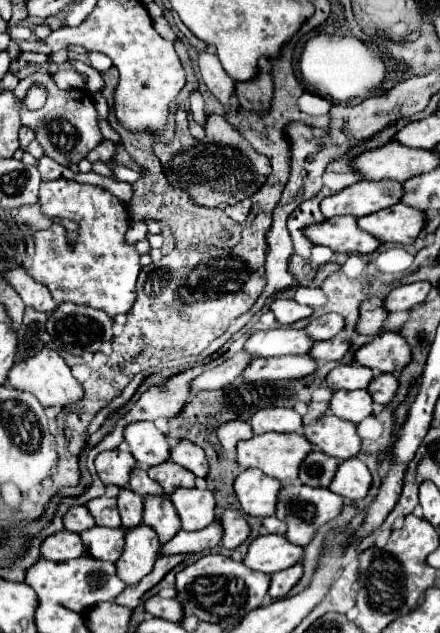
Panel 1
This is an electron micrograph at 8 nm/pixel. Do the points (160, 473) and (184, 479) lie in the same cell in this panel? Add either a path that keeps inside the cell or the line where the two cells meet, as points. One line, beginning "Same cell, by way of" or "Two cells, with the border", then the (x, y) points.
Same cell, by way of (184, 478)

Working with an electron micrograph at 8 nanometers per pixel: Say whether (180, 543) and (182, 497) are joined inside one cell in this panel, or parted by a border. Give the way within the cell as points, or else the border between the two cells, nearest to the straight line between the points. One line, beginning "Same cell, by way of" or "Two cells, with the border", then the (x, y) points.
Two cells, with the border (180, 529), (184, 531), (202, 530), (203, 528), (206, 528), (207, 526), (209, 526), (209, 524), (212, 524), (215, 521)

